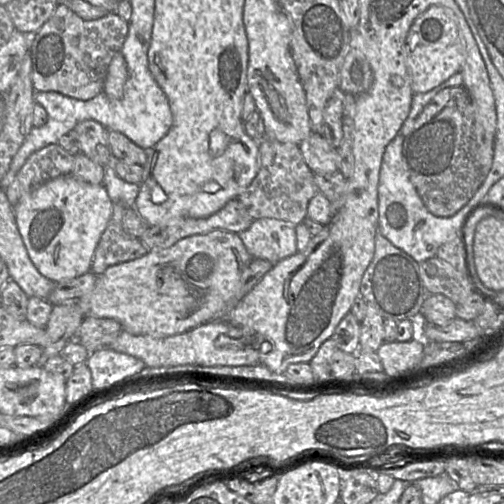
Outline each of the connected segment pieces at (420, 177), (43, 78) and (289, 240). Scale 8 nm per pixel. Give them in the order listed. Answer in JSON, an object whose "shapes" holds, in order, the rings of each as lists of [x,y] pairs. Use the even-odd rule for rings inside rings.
{"shapes":[[[[463,85],[436,94],[413,126],[402,146],[409,180],[430,213],[453,216],[468,204],[486,179],[493,162],[493,139],[478,122],[470,94]]],[[[57,5],[49,20],[31,36],[27,49],[35,92],[58,92],[90,100],[102,92],[108,67],[128,33],[128,21],[114,12],[97,20],[84,20],[64,5]]],[[[270,218],[254,220],[248,229],[238,234],[252,259],[264,259],[273,265],[299,251],[295,226],[280,220]]]]}

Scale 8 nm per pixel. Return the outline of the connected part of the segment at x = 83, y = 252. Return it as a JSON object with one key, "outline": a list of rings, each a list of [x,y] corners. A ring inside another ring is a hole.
{"outline":[[[71,174],[47,181],[22,196],[14,206],[16,225],[37,270],[54,283],[90,270],[96,246],[111,218],[113,202],[101,184],[89,184]]]}

